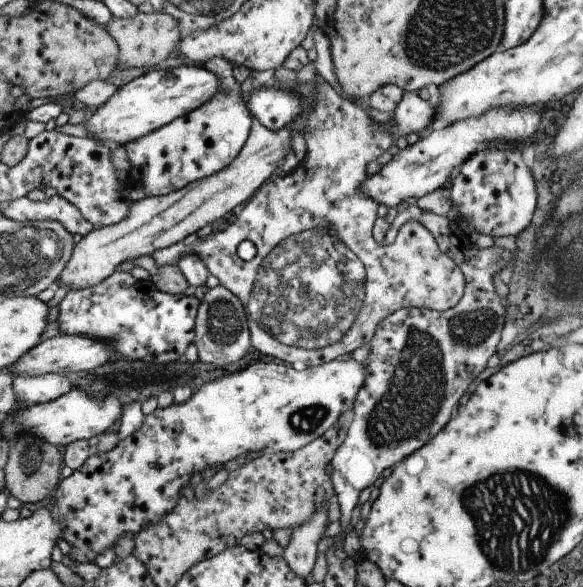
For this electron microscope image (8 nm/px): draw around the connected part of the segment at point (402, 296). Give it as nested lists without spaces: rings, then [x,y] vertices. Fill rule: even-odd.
[[[318,76],[314,82],[314,104],[308,118],[305,120],[305,128],[303,129],[304,137],[307,143],[307,162],[300,162],[291,172],[283,177],[276,177],[274,181],[263,183],[256,191],[253,197],[248,200],[248,204],[240,211],[237,221],[229,225],[221,232],[211,233],[205,237],[205,241],[200,243],[196,241],[190,246],[185,246],[183,242],[171,245],[169,248],[164,248],[155,251],[151,256],[155,259],[158,267],[164,264],[177,265],[177,261],[184,254],[198,254],[207,265],[209,273],[218,277],[220,283],[227,287],[234,295],[237,295],[242,303],[246,305],[248,330],[251,335],[251,345],[253,354],[270,355],[276,359],[282,359],[286,363],[294,363],[294,361],[302,361],[307,367],[319,366],[341,358],[344,355],[351,355],[355,349],[361,347],[362,343],[367,345],[372,341],[376,326],[392,312],[400,308],[424,308],[436,310],[437,312],[445,312],[453,308],[462,299],[465,292],[465,277],[460,267],[453,263],[452,259],[445,253],[440,251],[433,233],[430,233],[421,223],[409,221],[405,223],[397,233],[394,243],[389,246],[379,244],[373,238],[373,225],[378,218],[377,203],[370,198],[367,198],[360,191],[360,184],[363,179],[366,179],[366,164],[370,161],[378,159],[388,147],[396,142],[395,137],[380,123],[376,122],[366,111],[366,108],[357,105],[352,100],[342,98],[336,90],[322,77]],[[242,241],[252,241],[256,247],[256,255],[251,261],[242,260],[236,249]]]

